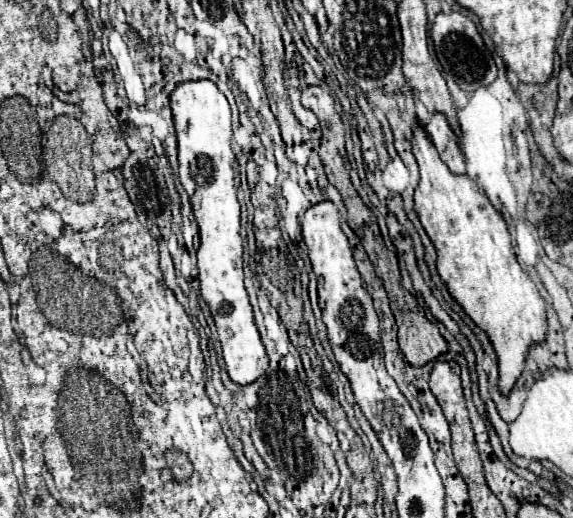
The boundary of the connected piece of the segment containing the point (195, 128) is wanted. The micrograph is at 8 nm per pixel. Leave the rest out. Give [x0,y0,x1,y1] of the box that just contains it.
[171,81,269,385]

